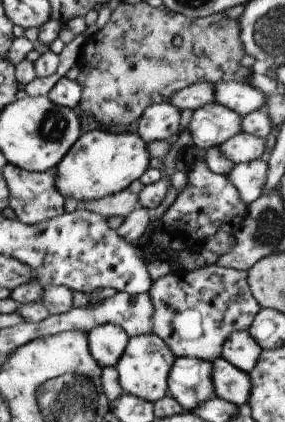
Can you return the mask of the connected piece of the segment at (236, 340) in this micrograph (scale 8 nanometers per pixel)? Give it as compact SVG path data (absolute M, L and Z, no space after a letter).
M232 331L222 343L220 358L236 369L248 373L258 362L258 355L262 351L246 331Z

